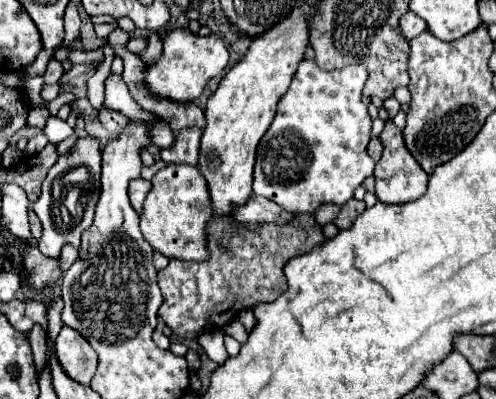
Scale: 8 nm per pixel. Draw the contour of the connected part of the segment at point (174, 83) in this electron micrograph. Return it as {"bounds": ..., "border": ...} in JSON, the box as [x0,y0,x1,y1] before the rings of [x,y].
{"bounds":[146,28,228,102],"border":[[[178,28],[164,38],[162,58],[152,68],[146,70],[146,84],[150,92],[158,98],[170,98],[176,102],[194,102],[202,94],[206,82],[216,74],[220,74],[226,64],[228,64],[228,50],[220,36],[216,34],[198,36]]]}

